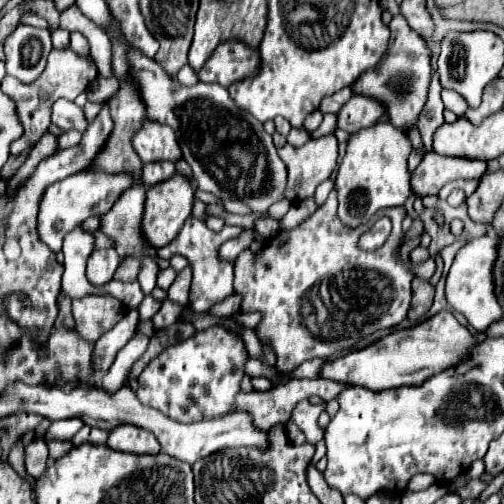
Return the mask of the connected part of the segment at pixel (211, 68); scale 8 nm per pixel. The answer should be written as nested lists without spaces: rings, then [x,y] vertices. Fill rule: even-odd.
[[[239,41],[221,43],[205,67],[197,73],[201,81],[215,81],[229,87],[237,79],[245,79],[257,71],[259,53]]]

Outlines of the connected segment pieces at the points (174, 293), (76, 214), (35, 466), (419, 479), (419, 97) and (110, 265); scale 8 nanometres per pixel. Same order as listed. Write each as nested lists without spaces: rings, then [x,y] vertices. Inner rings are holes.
[[[187,265],[179,275],[177,279],[173,281],[173,285],[169,287],[167,291],[167,297],[173,297],[175,303],[181,303],[181,305],[187,305],[187,297],[189,297],[189,285],[191,285],[191,265]]]
[[[81,171],[49,185],[39,203],[37,233],[41,241],[45,241],[51,251],[57,253],[63,245],[63,237],[73,231],[73,227],[79,227],[87,217],[103,215],[109,211],[109,207],[117,201],[117,195],[127,187],[131,187],[129,175],[109,175],[105,171]]]
[[[35,437],[33,443],[29,443],[25,449],[25,467],[31,477],[39,479],[45,473],[45,465],[47,465],[47,443],[41,437]]]
[[[419,473],[415,475],[411,481],[409,481],[409,491],[423,491],[423,489],[429,489],[433,485],[433,475],[427,475],[427,473]]]
[[[401,13],[391,19],[389,29],[391,45],[385,55],[385,61],[381,61],[375,69],[365,71],[365,75],[361,75],[361,79],[353,83],[353,89],[359,95],[373,95],[377,99],[383,99],[387,105],[389,121],[403,129],[405,125],[417,121],[417,115],[425,105],[427,85],[431,77],[431,51],[429,47],[425,47],[425,41],[409,27],[407,19]]]
[[[113,249],[93,251],[86,265],[87,279],[95,287],[105,285],[107,281],[111,281],[111,277],[113,277],[115,269],[119,267],[119,263],[121,263],[121,259]]]

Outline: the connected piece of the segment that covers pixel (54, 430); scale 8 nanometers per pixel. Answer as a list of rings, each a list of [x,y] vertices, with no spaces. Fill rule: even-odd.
[[[73,417],[65,420],[54,421],[51,427],[47,429],[45,441],[47,439],[61,439],[61,441],[69,441],[85,423],[78,417]]]

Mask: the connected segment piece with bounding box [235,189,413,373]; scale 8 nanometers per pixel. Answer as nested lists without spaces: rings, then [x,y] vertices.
[[[333,189],[325,205],[317,209],[307,221],[291,231],[279,231],[279,235],[271,237],[259,251],[247,247],[235,259],[235,293],[241,295],[241,311],[261,313],[261,321],[255,327],[255,333],[275,353],[277,369],[281,373],[291,373],[307,359],[351,349],[361,337],[367,337],[379,329],[397,327],[407,317],[413,275],[403,267],[401,261],[393,259],[395,249],[403,241],[401,221],[407,217],[405,207],[387,207],[375,215],[375,219],[387,215],[393,221],[389,239],[385,241],[383,249],[377,251],[357,249],[359,235],[369,227],[345,227],[339,221],[337,207],[337,192]]]

